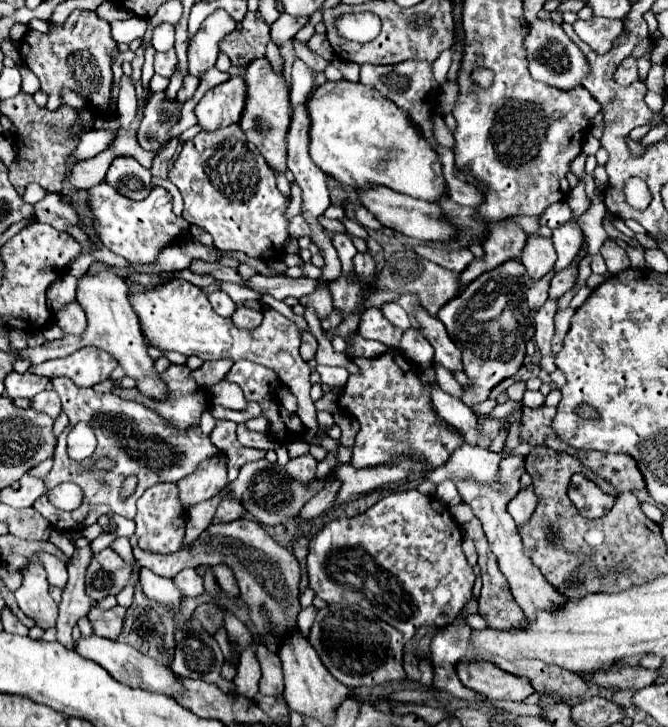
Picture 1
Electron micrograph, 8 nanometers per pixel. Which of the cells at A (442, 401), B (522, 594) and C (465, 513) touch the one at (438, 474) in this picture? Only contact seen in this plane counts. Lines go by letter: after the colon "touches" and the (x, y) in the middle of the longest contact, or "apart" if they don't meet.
A: touches (469, 443)
B: touches (475, 480)
C: apart

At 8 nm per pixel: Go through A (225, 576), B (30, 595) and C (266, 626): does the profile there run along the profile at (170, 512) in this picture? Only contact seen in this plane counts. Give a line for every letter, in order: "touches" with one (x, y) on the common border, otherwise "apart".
A: apart
B: apart
C: touches (158, 553)

